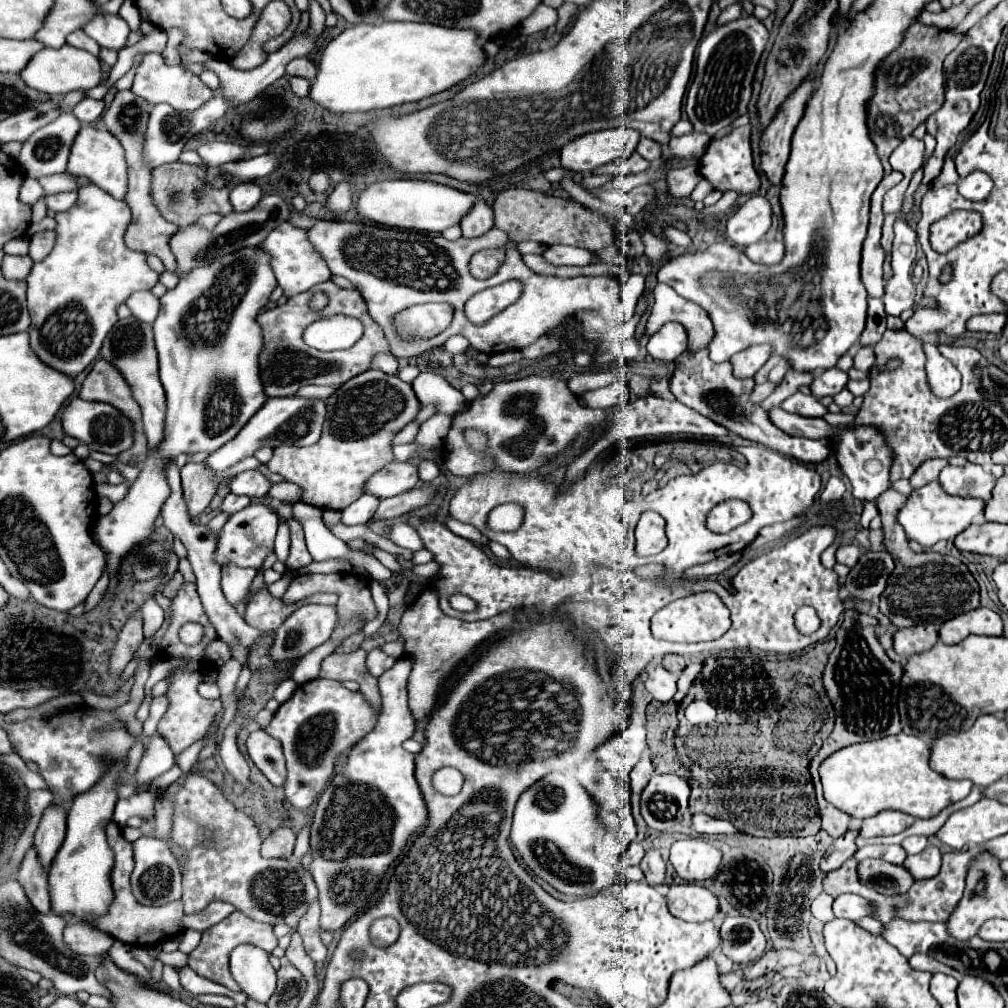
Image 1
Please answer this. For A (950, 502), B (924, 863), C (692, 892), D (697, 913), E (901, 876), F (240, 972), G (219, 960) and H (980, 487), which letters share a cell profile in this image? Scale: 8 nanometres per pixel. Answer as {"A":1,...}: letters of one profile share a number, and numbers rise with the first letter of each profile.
{"A":1,"B":2,"C":3,"D":3,"E":4,"F":5,"G":6,"H":7}

